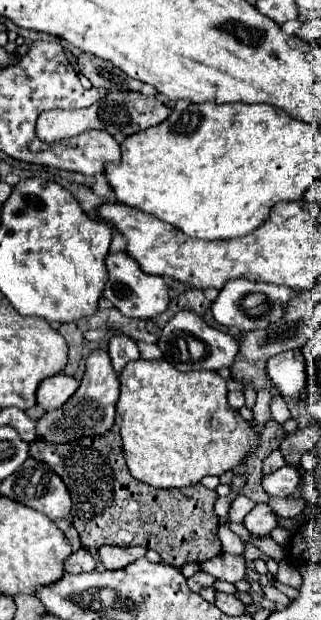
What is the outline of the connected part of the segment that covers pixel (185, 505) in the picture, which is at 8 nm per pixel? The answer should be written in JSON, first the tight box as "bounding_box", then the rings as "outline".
{"bounding_box":[29,432,221,568],"outline":[[[105,432],[101,436],[91,438],[79,438],[67,444],[49,444],[41,438],[29,442],[29,456],[37,458],[39,462],[45,462],[59,474],[63,484],[67,486],[71,498],[73,498],[73,526],[79,532],[81,544],[85,548],[99,548],[103,544],[115,544],[115,546],[145,546],[153,548],[161,554],[165,564],[181,568],[187,562],[205,562],[217,554],[221,554],[221,542],[217,538],[217,516],[213,510],[213,504],[217,500],[217,492],[205,488],[203,484],[187,486],[183,490],[157,490],[153,486],[147,486],[127,472],[127,466],[123,462],[123,448],[121,448],[121,436],[117,432]]]}

